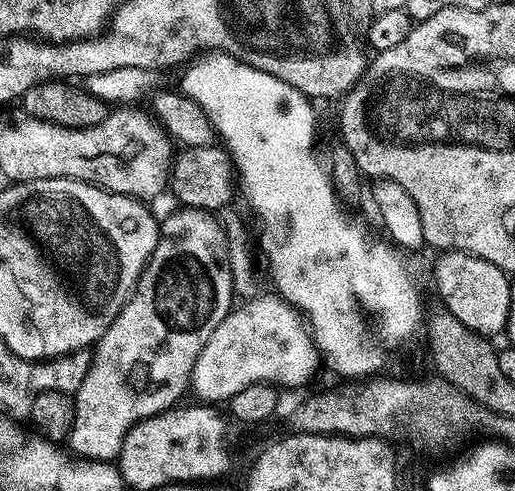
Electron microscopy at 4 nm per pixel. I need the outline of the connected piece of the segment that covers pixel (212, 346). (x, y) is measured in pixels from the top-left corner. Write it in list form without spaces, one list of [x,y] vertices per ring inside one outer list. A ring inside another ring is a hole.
[[[270,294],[271,296],[256,295],[254,298],[243,302],[243,305],[232,307],[231,311],[221,322],[221,326],[217,326],[217,330],[213,330],[213,334],[209,334],[209,342],[205,342],[205,346],[201,350],[201,354],[197,354],[197,362],[193,366],[189,377],[189,388],[193,393],[194,399],[199,402],[206,402],[208,405],[218,405],[220,402],[226,402],[229,398],[233,398],[233,394],[237,394],[237,390],[245,390],[245,386],[253,386],[253,382],[261,382],[262,384],[274,384],[280,389],[299,388],[302,384],[307,384],[315,376],[315,371],[321,368],[321,357],[318,348],[315,347],[314,340],[311,339],[311,334],[308,325],[301,319],[300,313],[292,308],[282,296],[278,294]]]

